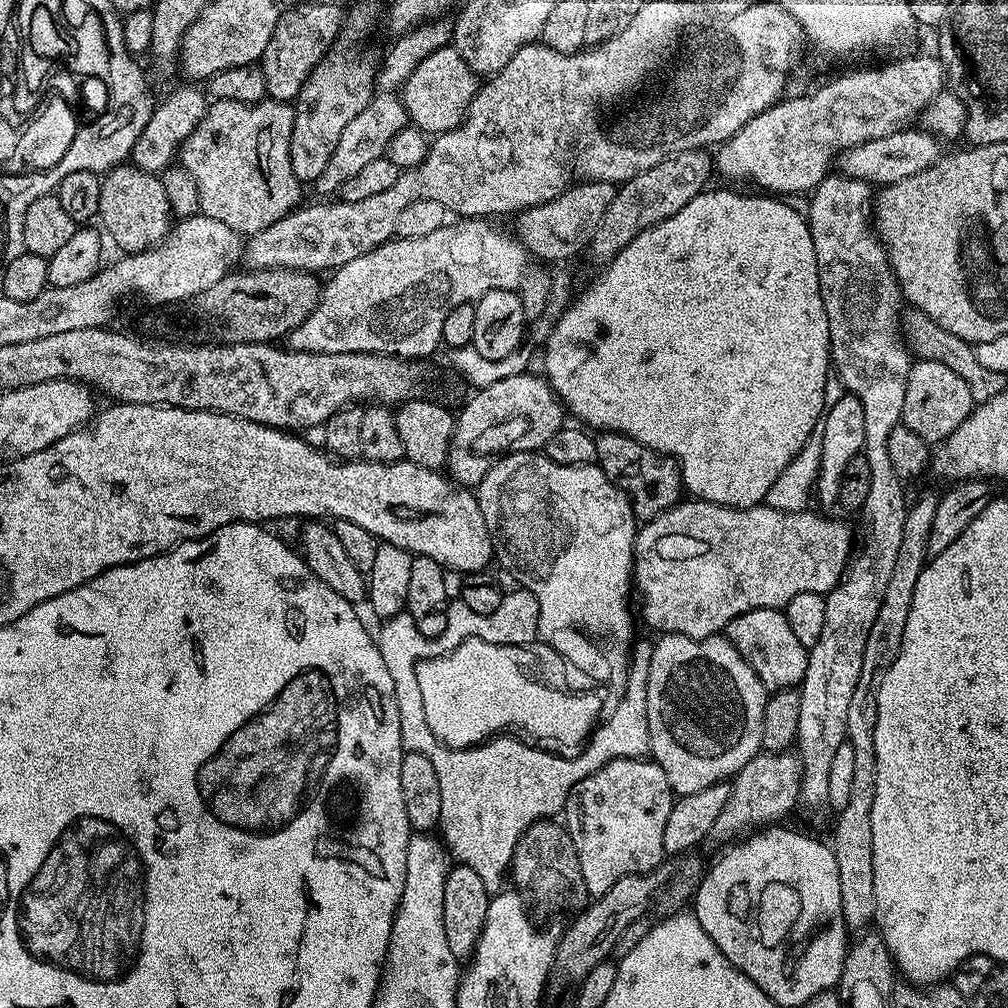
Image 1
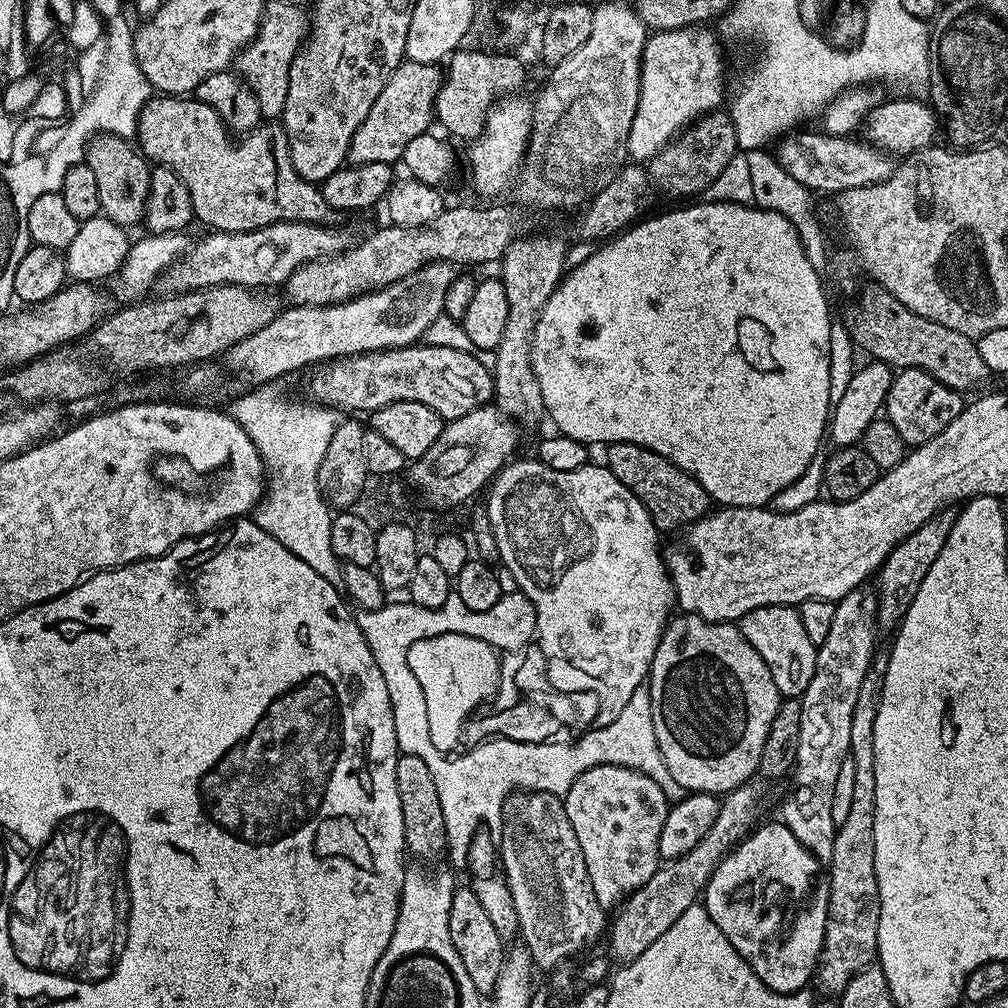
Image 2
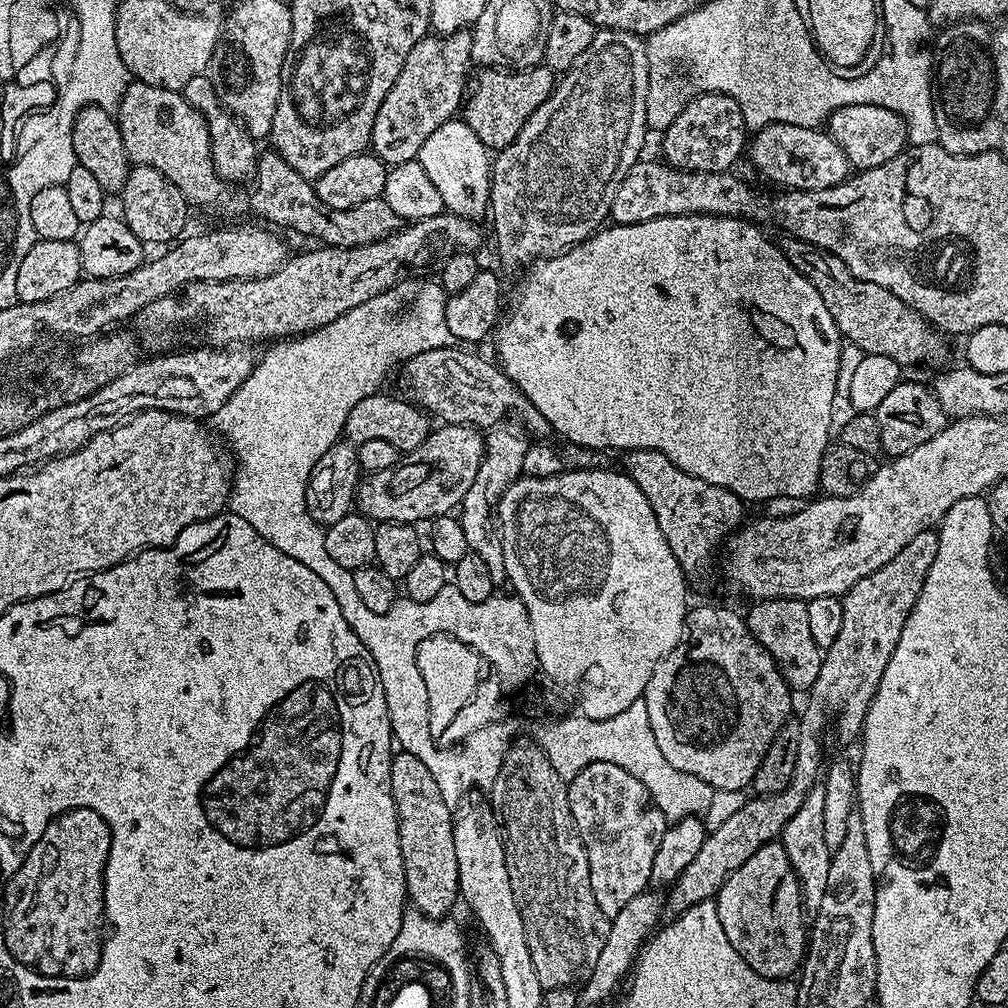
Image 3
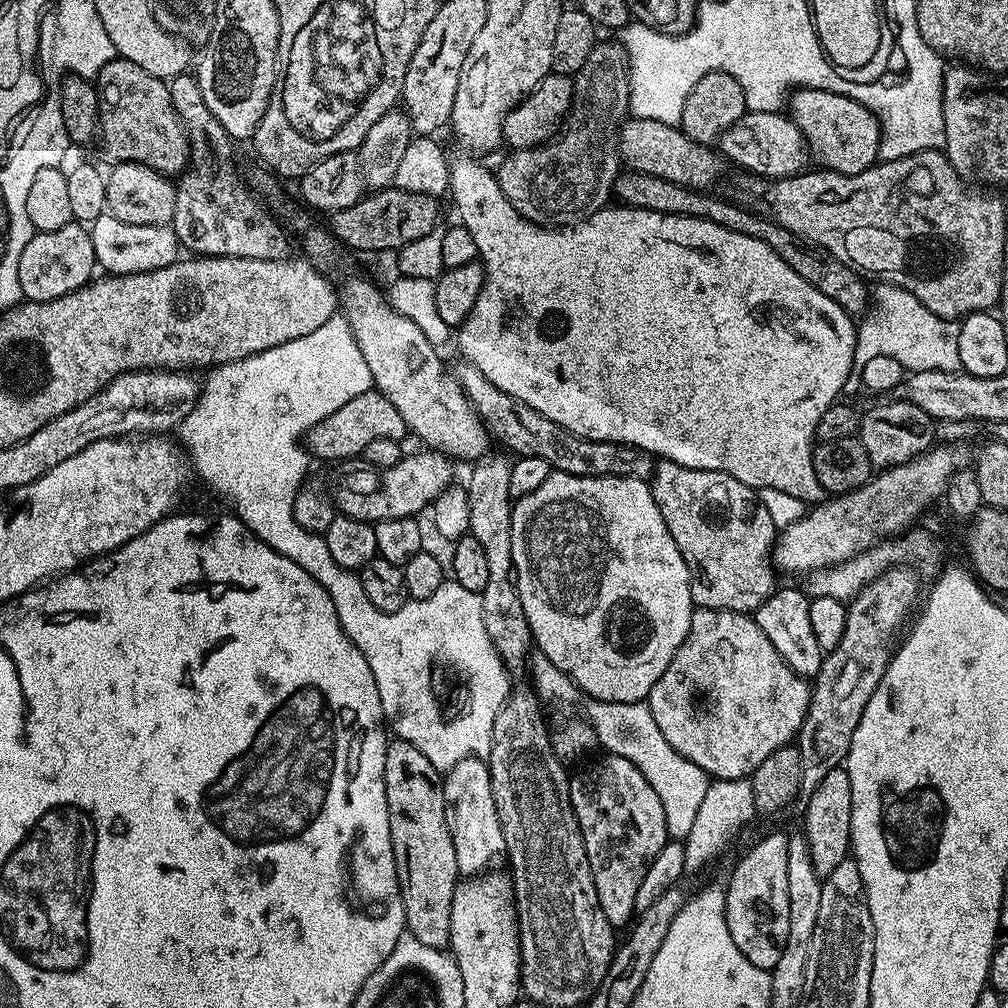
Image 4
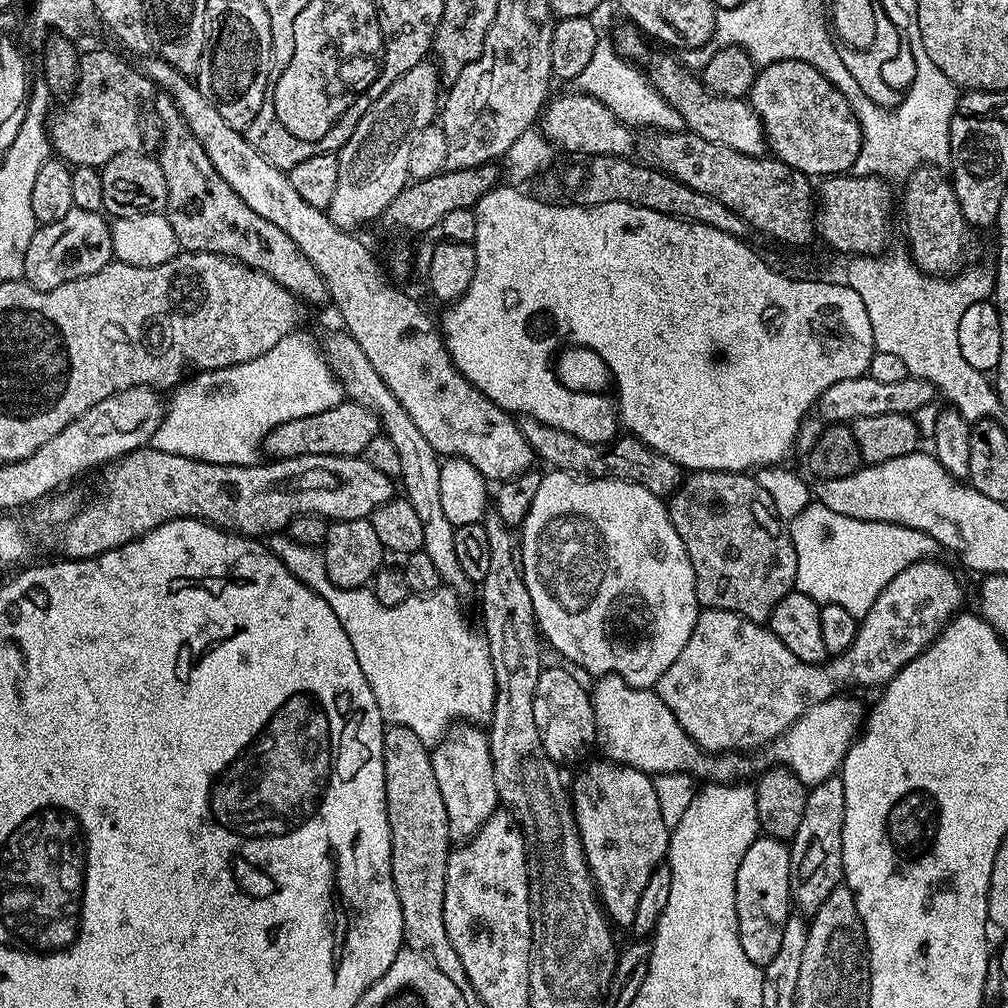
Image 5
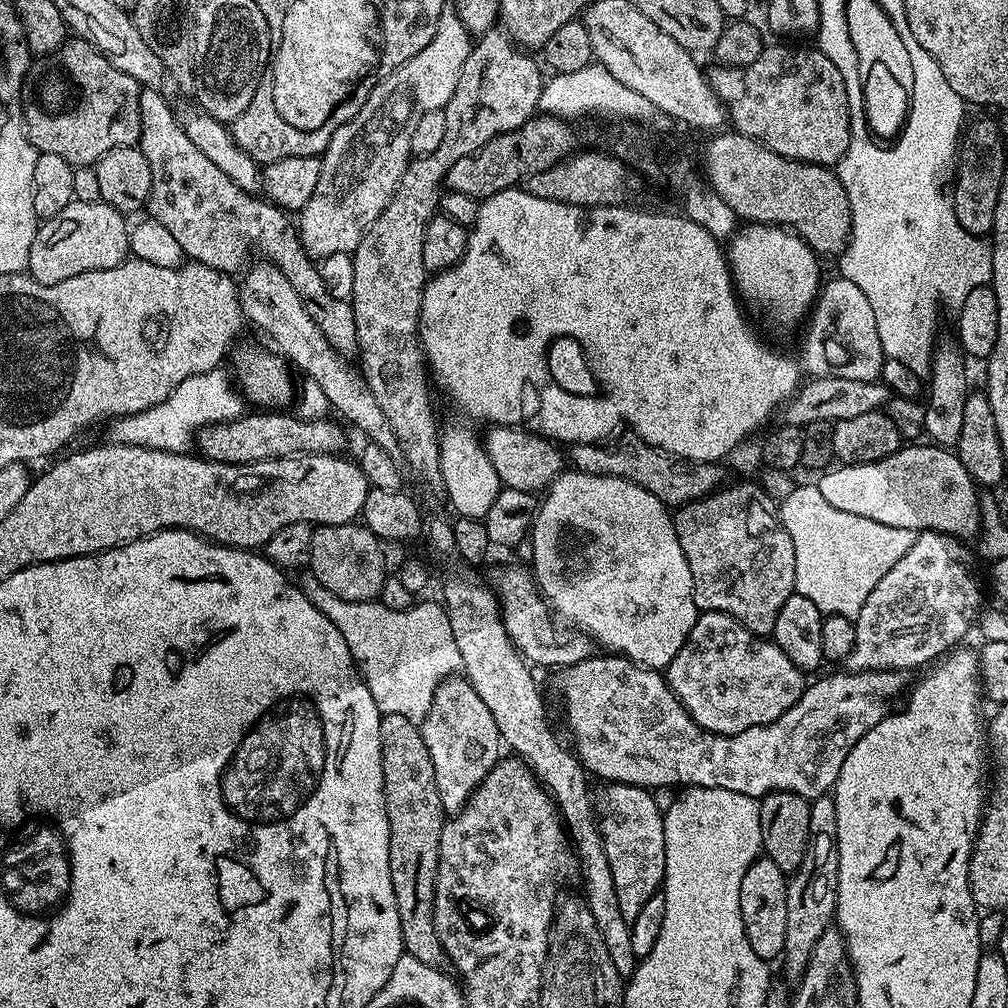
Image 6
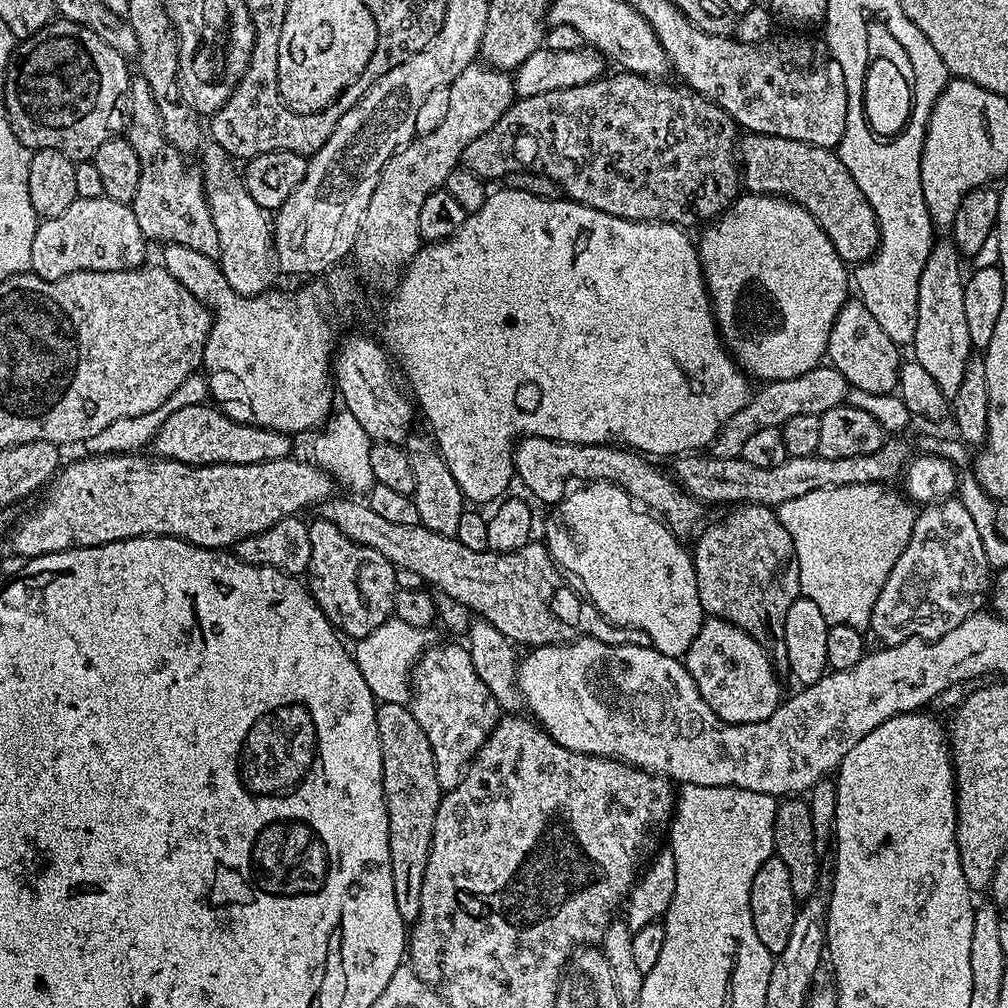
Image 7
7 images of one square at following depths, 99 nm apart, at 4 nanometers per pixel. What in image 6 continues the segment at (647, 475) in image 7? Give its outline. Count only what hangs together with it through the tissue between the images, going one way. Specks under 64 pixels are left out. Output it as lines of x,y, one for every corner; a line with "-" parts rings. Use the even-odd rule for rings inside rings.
498,424
489,427
487,431
488,433
483,433
482,443
490,458
490,466
494,466
501,485
505,488
526,490
533,494
543,493
565,467
565,457
559,452
561,449
538,432
529,432
510,424

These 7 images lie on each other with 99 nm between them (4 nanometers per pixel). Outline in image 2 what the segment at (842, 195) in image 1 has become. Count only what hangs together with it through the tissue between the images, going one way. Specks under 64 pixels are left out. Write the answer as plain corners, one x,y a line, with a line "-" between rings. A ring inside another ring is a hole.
857,590
835,601
834,623
826,642
816,649
814,678
806,686
800,701
800,725
798,726
798,754
792,767
792,789
780,808
779,819
798,838
798,842
812,852
821,862
831,861
834,854
836,826
834,822
834,786
842,758
850,753
850,714
854,714
854,701
858,698
858,686
866,678
872,665
872,654
877,645
876,630
878,609
875,591

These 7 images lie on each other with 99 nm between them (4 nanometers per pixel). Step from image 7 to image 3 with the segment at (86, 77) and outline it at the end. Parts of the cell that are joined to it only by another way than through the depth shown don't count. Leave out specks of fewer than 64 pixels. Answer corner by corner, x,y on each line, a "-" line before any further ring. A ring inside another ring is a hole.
139,82
129,83
114,115
122,134
122,146
126,148
126,154
133,165
154,166
154,170
166,174
166,178
170,178
170,182
174,182
174,186
182,190
189,205
196,207
197,204
200,208
228,208
235,202
233,185
221,180
214,170
206,122
200,112
187,104
180,92

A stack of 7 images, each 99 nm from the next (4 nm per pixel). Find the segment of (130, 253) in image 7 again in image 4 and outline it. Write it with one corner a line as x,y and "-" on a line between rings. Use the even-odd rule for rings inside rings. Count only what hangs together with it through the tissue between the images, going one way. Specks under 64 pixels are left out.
73,222
62,226
62,230
36,232
30,242
26,242
22,258
18,258
20,295
25,301
34,302
62,298
89,283
94,276
92,271
97,271
97,268
92,234
83,223

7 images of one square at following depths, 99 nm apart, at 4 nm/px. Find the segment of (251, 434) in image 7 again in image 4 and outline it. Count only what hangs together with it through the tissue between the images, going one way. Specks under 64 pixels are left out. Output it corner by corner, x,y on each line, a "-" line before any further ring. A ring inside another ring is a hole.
369,390
366,394
358,394
358,398
350,398
346,406
334,410
330,418
324,418
312,427
306,437
306,447
309,457
348,462
363,454
366,446
378,438
403,441
408,435
406,422
402,422
402,414
398,414
394,402
380,392

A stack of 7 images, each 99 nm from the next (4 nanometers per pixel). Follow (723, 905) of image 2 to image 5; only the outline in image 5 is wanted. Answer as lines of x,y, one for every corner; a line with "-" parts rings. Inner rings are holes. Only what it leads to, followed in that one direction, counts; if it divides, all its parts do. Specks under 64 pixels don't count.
761,835
742,857
742,866
738,866
736,879
738,938
750,962
763,966
774,959
774,954
778,954
791,904
789,845
785,841
775,840
773,836

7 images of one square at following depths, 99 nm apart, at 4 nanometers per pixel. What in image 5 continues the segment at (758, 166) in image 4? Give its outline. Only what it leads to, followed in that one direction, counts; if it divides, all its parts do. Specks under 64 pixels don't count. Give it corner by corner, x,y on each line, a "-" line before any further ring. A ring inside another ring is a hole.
672,56
658,57
652,64
650,80
663,100
667,100
671,108
682,114
687,131
706,138
706,142
718,142
718,146
730,146
730,150
738,150
742,154
765,155
764,127
747,99
717,96
715,92
707,91
677,57
676,60

